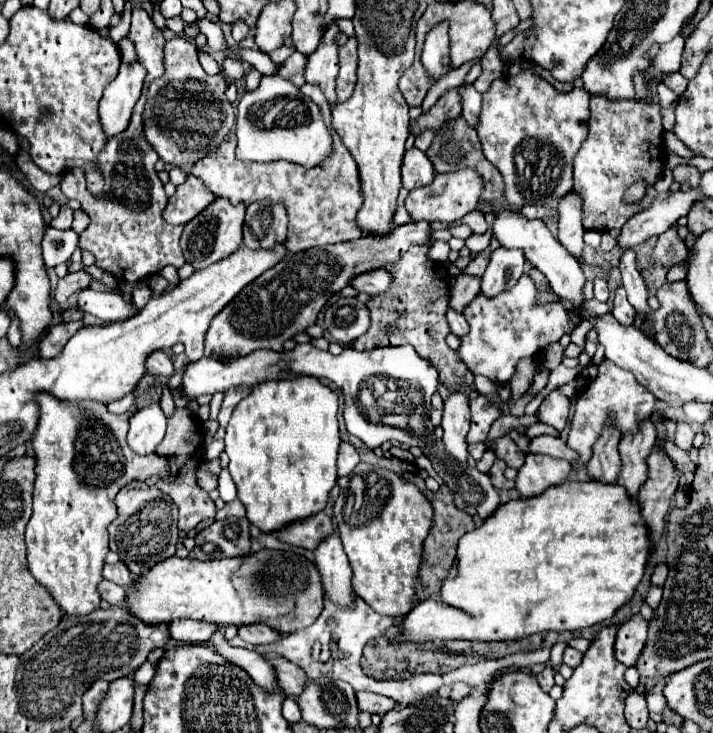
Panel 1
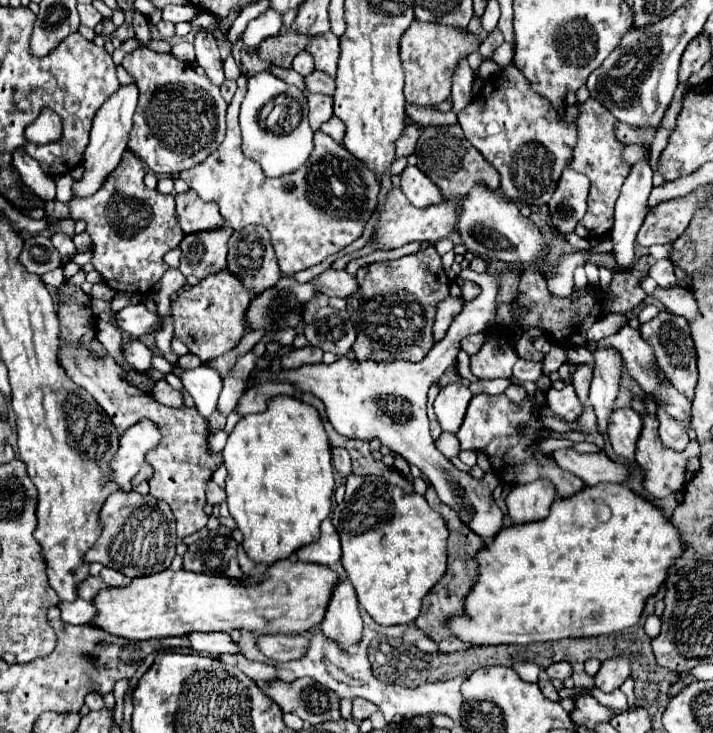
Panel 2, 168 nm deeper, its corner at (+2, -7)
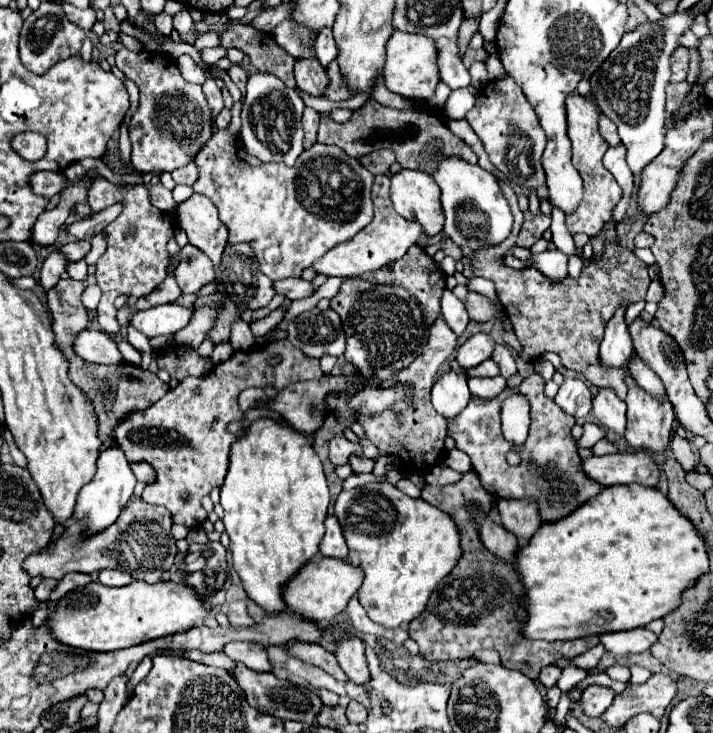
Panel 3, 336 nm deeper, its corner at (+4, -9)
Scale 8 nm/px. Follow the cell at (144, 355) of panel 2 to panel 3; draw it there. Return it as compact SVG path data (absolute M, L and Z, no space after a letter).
M81 331L79 337L73 343L73 349L79 357L83 357L89 363L121 363L123 355L117 347L117 343L103 331Z

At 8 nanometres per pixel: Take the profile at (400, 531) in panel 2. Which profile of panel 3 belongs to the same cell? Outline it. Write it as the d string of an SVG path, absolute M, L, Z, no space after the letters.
M369 483L351 491L341 491L335 501L335 517L343 529L343 537L349 547L347 561L353 567L363 569L365 581L359 587L359 601L365 607L371 621L385 625L387 629L407 627L417 615L425 611L425 605L437 587L437 583L449 575L461 557L459 533L453 519L441 509L429 505L423 499L411 499L391 483Z

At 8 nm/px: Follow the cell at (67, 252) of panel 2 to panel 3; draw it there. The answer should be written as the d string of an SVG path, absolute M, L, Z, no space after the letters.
M53 249L51 255L43 261L41 265L41 275L39 275L39 283L43 285L43 289L51 289L53 285L57 285L57 281L61 279L61 273L65 273L69 261L65 257L65 253L61 253L59 249Z

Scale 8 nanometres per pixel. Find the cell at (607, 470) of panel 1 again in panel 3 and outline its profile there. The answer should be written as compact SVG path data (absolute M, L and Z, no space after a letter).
M623 305L615 311L611 321L607 323L605 337L603 337L601 349L599 349L599 365L603 369L623 367L623 363L629 359L631 353L633 353L633 343L631 343L629 331L627 331L625 305Z

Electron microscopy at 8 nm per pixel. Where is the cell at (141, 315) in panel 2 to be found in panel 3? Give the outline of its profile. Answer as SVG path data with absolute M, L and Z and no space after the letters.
M167 303L167 305L157 305L145 311L137 311L131 319L131 325L151 339L157 335L177 333L189 323L191 315L193 315L191 309L181 307L177 303Z

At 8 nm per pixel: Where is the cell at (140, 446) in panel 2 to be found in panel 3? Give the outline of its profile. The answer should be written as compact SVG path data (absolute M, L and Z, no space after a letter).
M115 445L115 447L105 449L99 455L95 477L79 491L75 519L85 517L85 521L87 521L87 533L97 533L97 531L109 527L119 517L119 513L127 505L127 501L131 499L135 483L137 483L137 479L135 479L133 471L131 471L131 463L127 461L125 453L121 453L121 447Z

